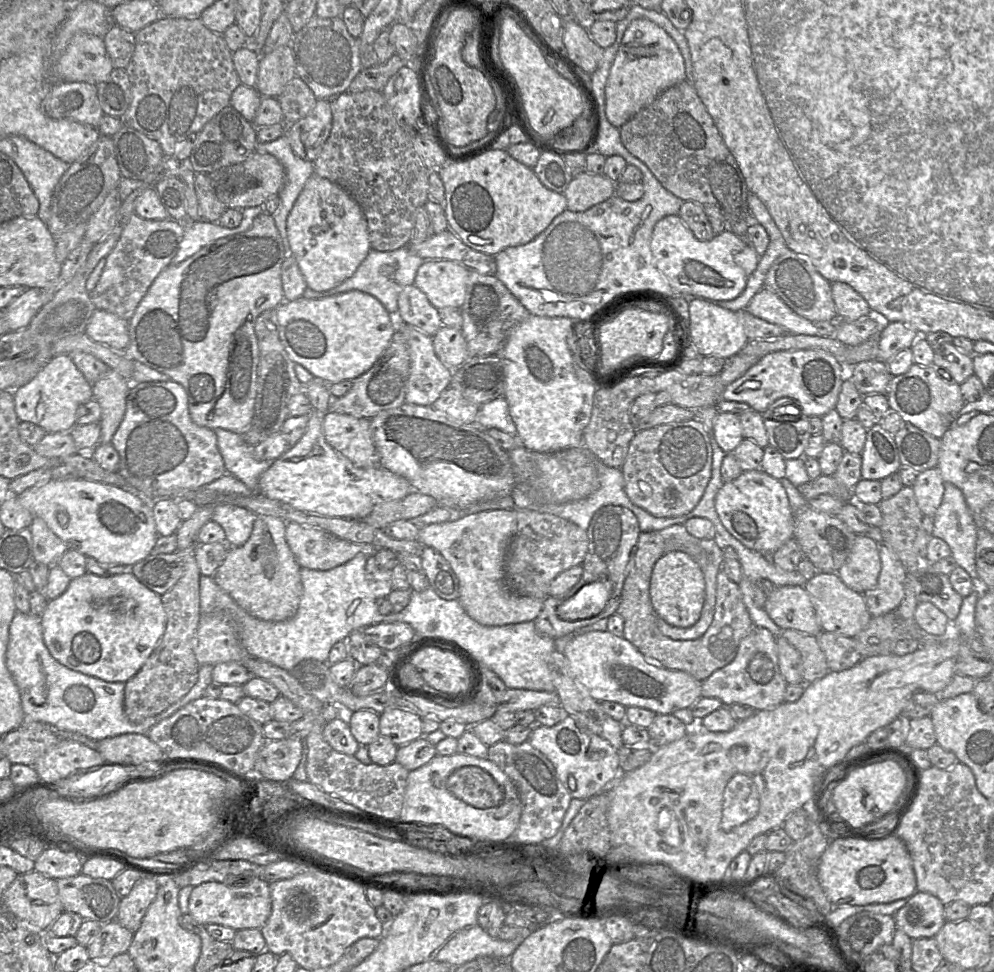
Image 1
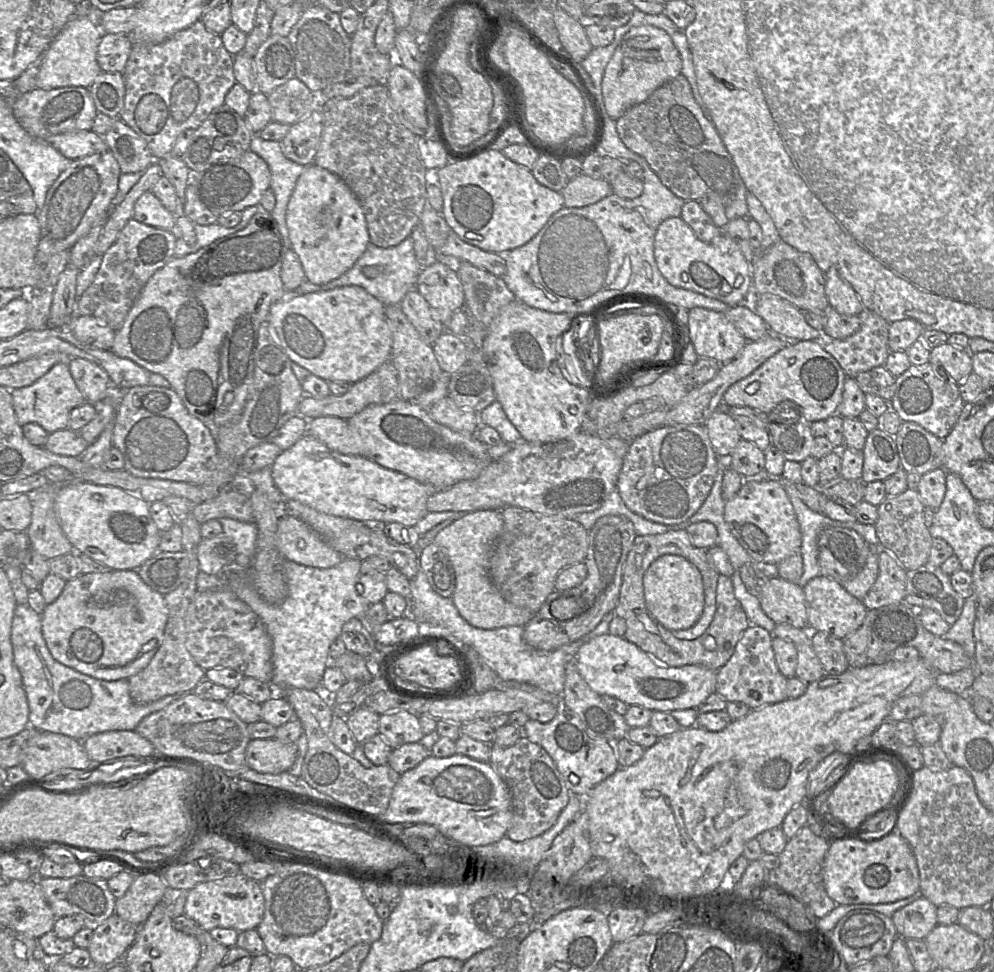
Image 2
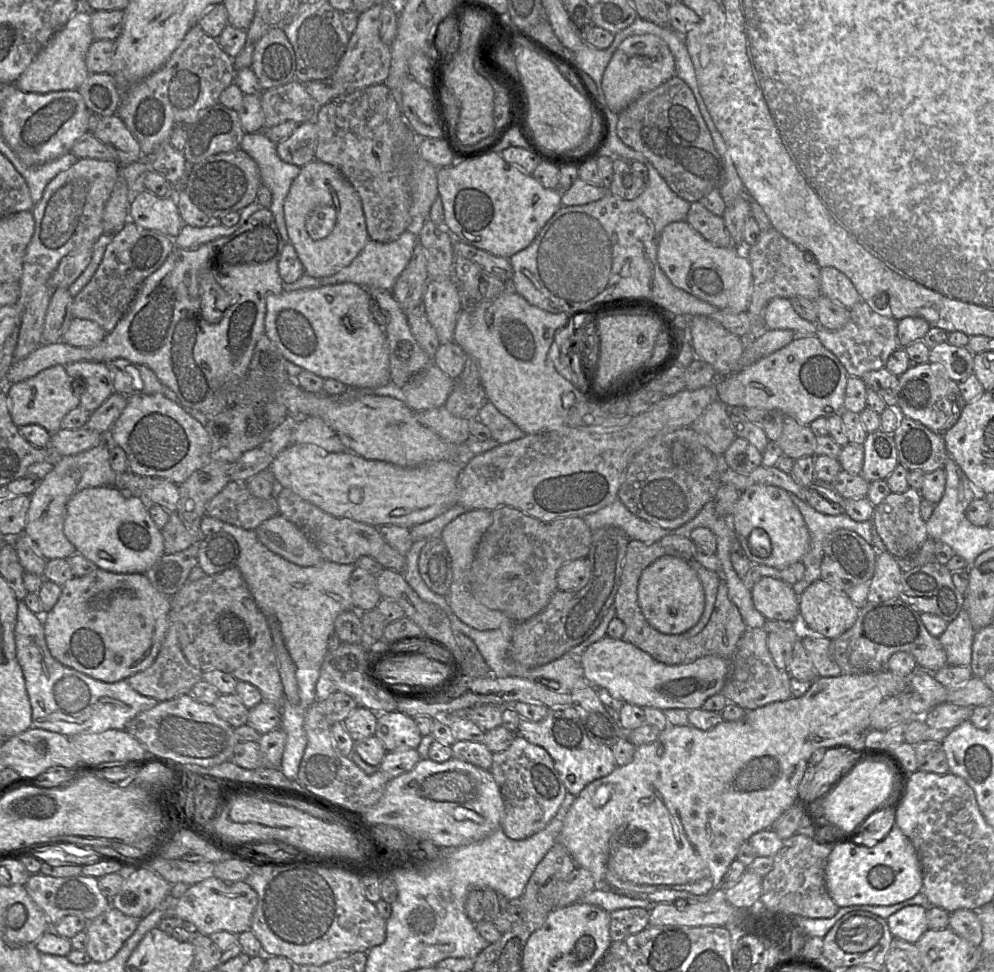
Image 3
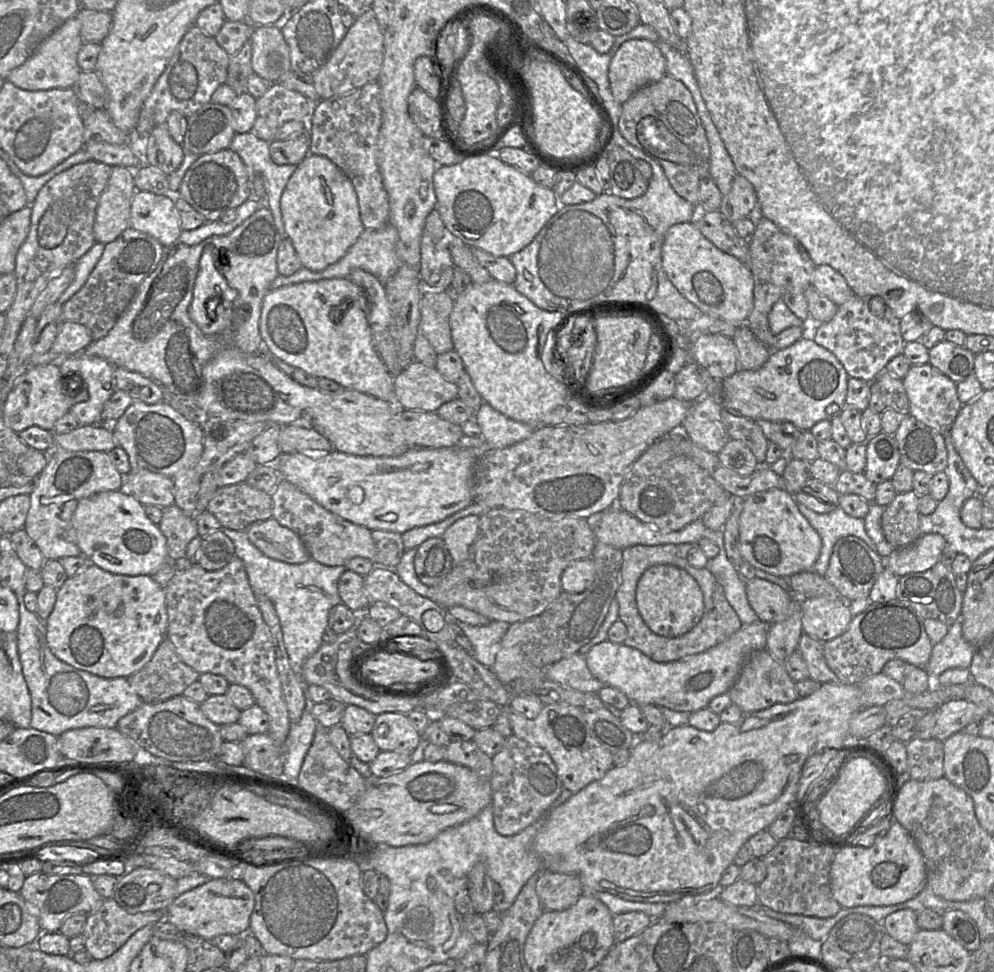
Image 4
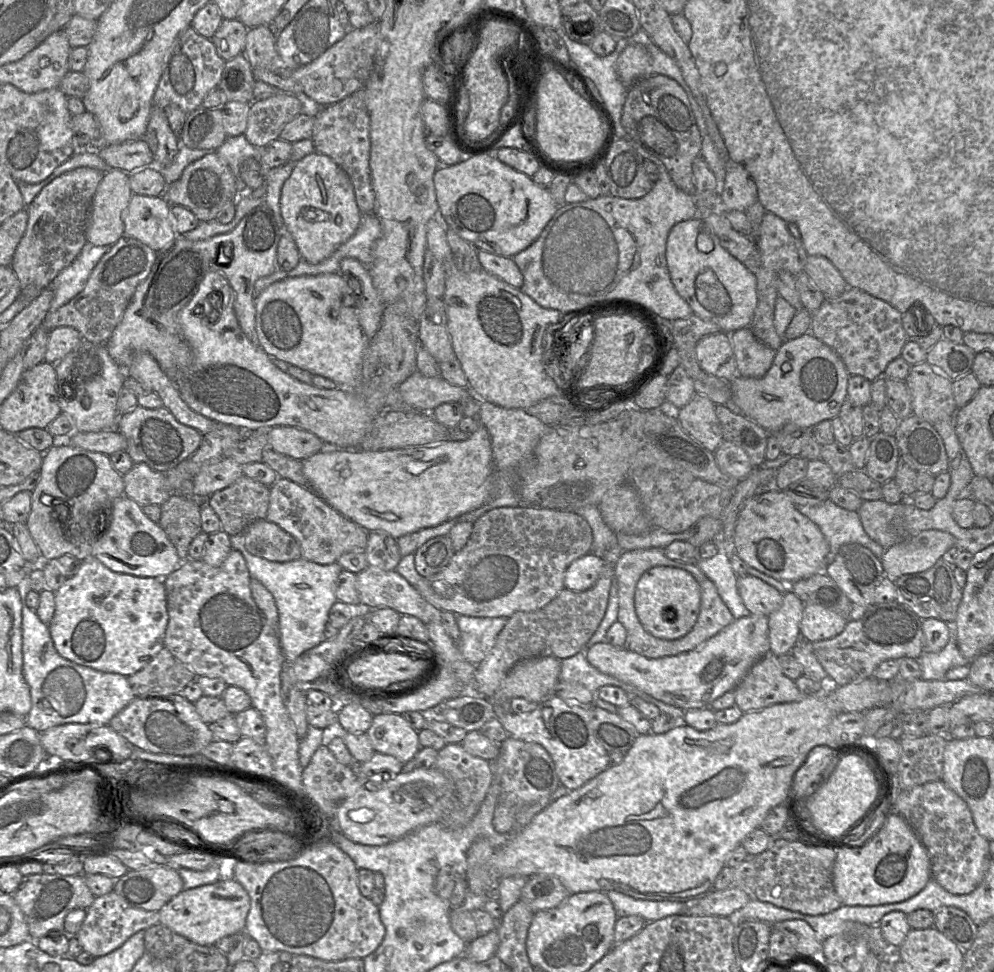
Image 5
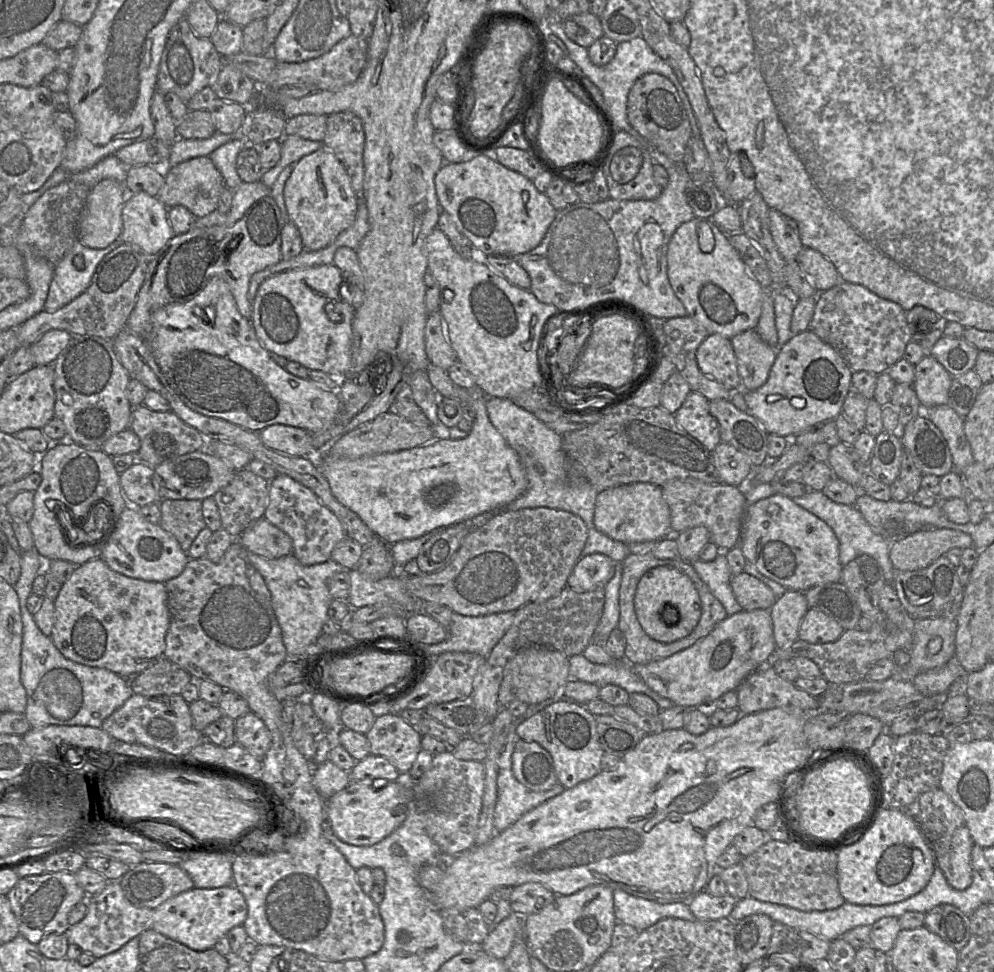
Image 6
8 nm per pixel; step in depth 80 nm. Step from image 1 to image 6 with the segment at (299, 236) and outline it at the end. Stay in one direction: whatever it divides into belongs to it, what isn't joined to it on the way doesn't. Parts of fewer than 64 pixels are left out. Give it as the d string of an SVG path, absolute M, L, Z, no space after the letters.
M324 146L302 157L295 164L284 186L284 200L288 220L297 227L303 247L309 251L318 251L332 244L341 232L354 223L358 210L358 197L346 168L334 153Z

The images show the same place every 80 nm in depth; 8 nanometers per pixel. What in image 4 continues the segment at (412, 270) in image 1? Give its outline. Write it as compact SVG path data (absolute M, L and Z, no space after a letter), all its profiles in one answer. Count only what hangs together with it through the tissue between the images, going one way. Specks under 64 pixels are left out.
M387 224L381 229L364 229L357 241L349 248L347 253L336 263L329 265L322 271L312 271L301 267L290 276L277 275L271 283L271 290L301 282L318 281L332 278L347 278L354 269L362 269L378 278L382 283L390 280L401 267L402 263L397 255L399 234L392 224Z

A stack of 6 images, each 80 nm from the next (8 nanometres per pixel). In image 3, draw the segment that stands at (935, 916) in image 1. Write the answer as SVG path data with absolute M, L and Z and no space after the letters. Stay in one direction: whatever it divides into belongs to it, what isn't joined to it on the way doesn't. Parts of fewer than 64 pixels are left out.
M912 905L892 914L887 919L887 924L893 937L915 944L929 929L926 911L922 906Z

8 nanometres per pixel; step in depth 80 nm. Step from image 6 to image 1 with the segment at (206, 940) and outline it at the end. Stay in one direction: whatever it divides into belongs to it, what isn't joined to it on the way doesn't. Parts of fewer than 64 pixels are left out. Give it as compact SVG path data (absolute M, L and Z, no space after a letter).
M254 877L242 886L232 886L217 881L204 882L195 886L189 897L189 914L203 925L219 924L235 929L261 929L268 920L271 910L269 882Z

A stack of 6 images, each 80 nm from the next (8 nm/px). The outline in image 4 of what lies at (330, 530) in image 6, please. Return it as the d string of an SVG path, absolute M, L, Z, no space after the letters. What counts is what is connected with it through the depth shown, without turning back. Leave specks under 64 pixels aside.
M280 478L271 496L272 518L299 536L312 560L327 566L337 566L345 565L357 556L371 560L376 557L377 548L371 535L372 530L326 510L289 481Z

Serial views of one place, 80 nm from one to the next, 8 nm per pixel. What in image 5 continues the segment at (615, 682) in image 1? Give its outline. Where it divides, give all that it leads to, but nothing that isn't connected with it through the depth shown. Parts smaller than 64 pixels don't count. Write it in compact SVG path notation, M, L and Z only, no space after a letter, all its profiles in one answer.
M750 614L749 616L735 619L731 624L693 651L656 659L646 658L627 650L625 647L616 647L605 641L596 643L583 652L586 654L587 661L604 674L633 685L642 692L668 705L681 708L682 710L699 709L709 707L715 699L728 691L733 691L758 660L767 654L771 654L768 625L768 616Z

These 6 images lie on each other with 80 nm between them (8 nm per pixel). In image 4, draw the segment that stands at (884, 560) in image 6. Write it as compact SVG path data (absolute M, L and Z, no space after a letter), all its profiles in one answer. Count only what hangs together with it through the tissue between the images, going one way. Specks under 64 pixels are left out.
M796 502L796 504L822 540L819 557L813 566L813 571L817 574L825 575L833 547L840 538L856 536L876 551L875 543L866 533L864 519L849 516L841 507L836 507L825 514L819 514L801 503Z

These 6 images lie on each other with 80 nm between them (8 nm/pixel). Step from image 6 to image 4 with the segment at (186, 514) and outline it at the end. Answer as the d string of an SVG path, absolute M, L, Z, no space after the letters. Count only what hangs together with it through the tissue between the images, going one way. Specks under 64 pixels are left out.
M175 503L162 509L158 526L166 538L169 559L185 558L188 544L199 536L197 522L185 515Z

